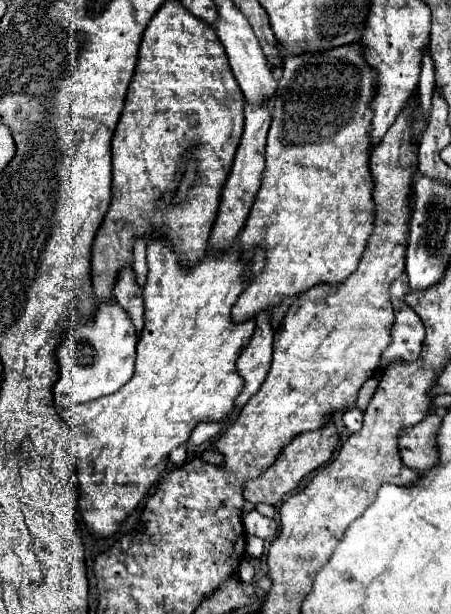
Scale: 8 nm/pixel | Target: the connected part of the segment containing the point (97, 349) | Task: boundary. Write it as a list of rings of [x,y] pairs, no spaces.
[[[99,302],[97,312],[91,322],[81,324],[67,336],[57,350],[57,364],[59,364],[59,380],[53,388],[55,404],[59,408],[79,406],[101,396],[117,392],[125,386],[133,376],[135,364],[135,344],[137,334],[127,316],[127,312],[115,302]]]

